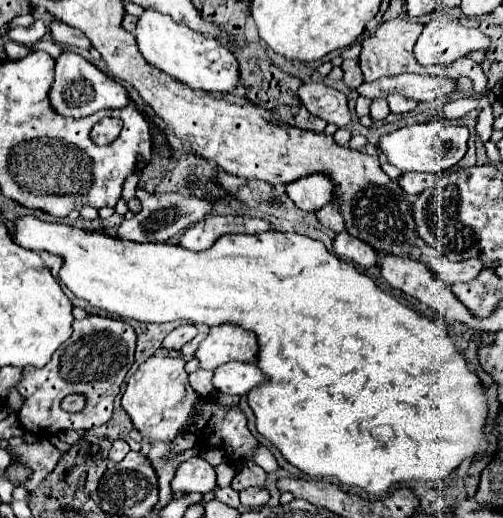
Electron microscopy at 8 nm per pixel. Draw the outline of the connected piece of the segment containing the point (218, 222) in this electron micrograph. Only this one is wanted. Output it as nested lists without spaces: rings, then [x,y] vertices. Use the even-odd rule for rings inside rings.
[[[208,216],[206,220],[190,226],[182,238],[180,246],[188,250],[208,250],[222,234],[236,232],[236,234],[254,234],[270,230],[270,224],[262,218],[250,216]]]

